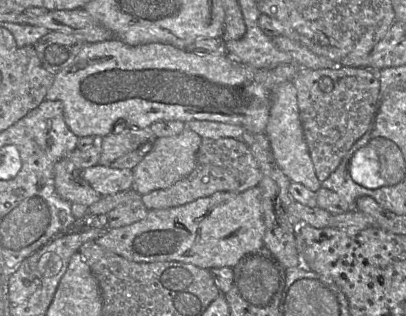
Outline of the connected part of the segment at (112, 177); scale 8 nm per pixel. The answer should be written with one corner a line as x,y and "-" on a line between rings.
98,163
79,170
81,170
82,178
101,196
115,194
133,187
132,169
111,168

